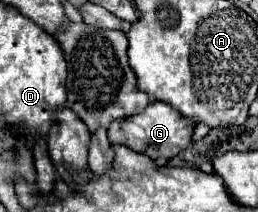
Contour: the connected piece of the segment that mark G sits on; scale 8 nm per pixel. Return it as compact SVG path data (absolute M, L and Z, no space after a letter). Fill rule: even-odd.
M151 102L141 114L123 118L123 120L115 120L115 124L111 124L107 128L109 134L109 142L115 144L123 144L139 154L149 156L151 160L159 160L159 158L173 158L175 154L179 154L181 150L185 150L191 144L191 134L193 134L193 126L191 120L183 120L183 116L179 112L175 112L169 104L163 102Z

